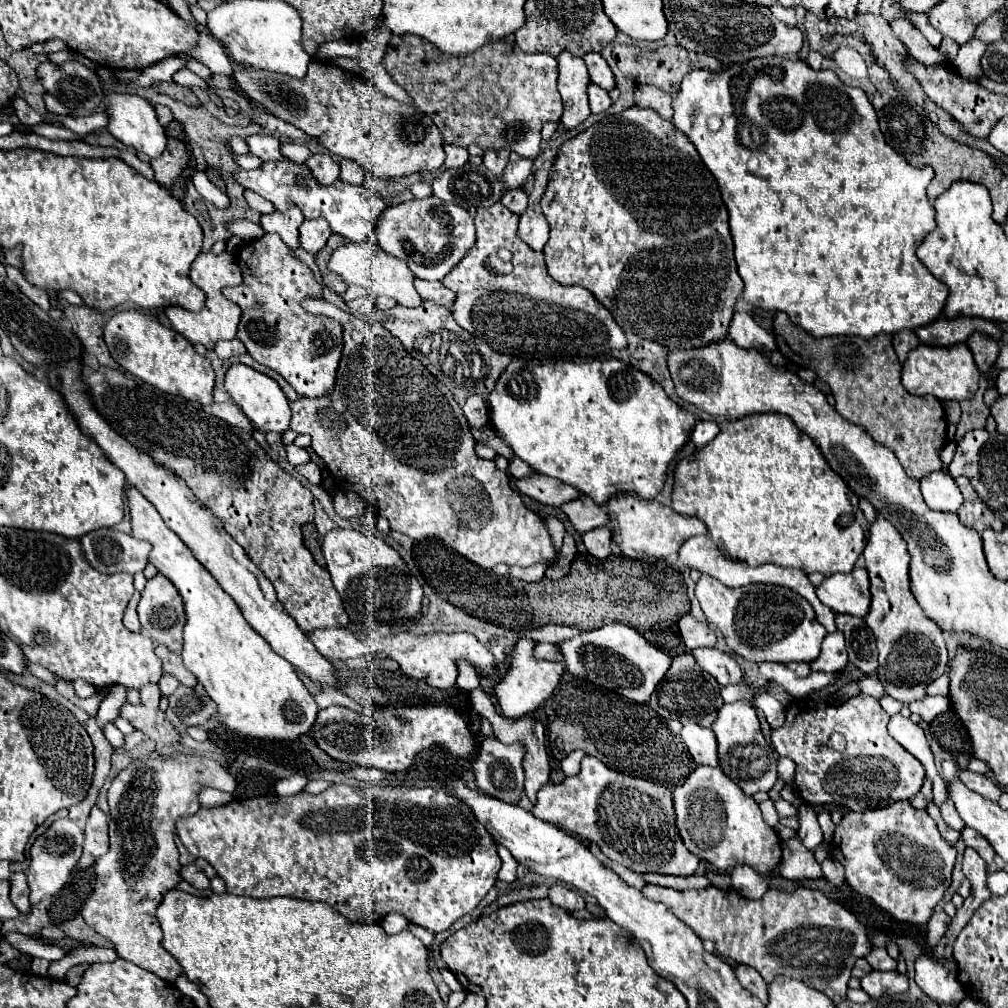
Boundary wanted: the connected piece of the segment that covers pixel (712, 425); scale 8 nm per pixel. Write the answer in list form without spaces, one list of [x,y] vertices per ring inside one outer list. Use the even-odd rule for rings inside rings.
[[[697,421],[693,433],[691,433],[691,441],[695,443],[697,449],[705,447],[715,435],[719,433],[719,425],[715,421]]]

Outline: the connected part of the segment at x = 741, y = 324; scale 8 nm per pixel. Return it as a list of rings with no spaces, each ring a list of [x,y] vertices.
[[[735,313],[729,325],[729,337],[733,337],[733,341],[739,347],[755,347],[755,349],[775,349],[775,339],[773,335],[769,335],[765,329],[761,329],[753,317],[749,313]]]

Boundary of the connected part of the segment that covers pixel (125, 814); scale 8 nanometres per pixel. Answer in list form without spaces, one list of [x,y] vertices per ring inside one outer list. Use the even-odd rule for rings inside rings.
[[[154,754],[146,761],[137,761],[137,763],[129,765],[111,781],[109,793],[107,793],[109,807],[111,807],[111,813],[109,813],[111,847],[95,863],[95,871],[97,871],[95,891],[81,907],[81,915],[89,927],[93,927],[105,939],[113,941],[115,951],[121,959],[131,961],[131,963],[139,965],[141,969],[145,967],[147,971],[155,973],[157,977],[161,977],[167,983],[175,983],[177,977],[183,975],[183,969],[161,947],[163,933],[161,933],[161,925],[155,917],[155,909],[161,901],[161,895],[169,889],[175,889],[175,885],[181,881],[179,851],[177,851],[177,843],[175,843],[175,823],[181,817],[191,817],[197,813],[197,809],[199,809],[197,793],[199,793],[201,785],[209,785],[219,791],[233,793],[237,789],[237,783],[227,773],[227,769],[223,769],[219,763],[215,763],[211,759],[195,757],[195,755],[173,755],[173,757],[165,757],[165,755],[159,757],[159,755]],[[147,768],[154,772],[149,779],[147,779]]]

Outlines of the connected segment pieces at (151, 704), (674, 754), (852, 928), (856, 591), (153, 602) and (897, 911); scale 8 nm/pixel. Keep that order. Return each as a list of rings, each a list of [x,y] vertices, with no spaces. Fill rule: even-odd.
[[[157,683],[143,685],[139,693],[143,697],[141,705],[125,703],[121,707],[121,717],[125,717],[131,725],[135,725],[135,729],[143,731],[159,745],[173,745],[173,747],[179,745],[181,743],[179,731],[167,721],[165,713],[159,711],[159,699],[161,699],[159,685]]]
[[[563,675],[553,695],[545,701],[545,713],[549,719],[549,749],[557,761],[567,757],[573,749],[583,749],[587,755],[609,765],[609,769],[641,779],[689,777],[697,767],[685,745],[665,733],[667,717],[659,717],[661,713],[649,703],[631,703],[585,679]]]
[[[645,885],[641,893],[657,903],[667,905],[667,909],[689,925],[699,939],[711,939],[715,943],[715,951],[721,957],[727,957],[735,963],[745,963],[755,967],[761,977],[771,983],[777,975],[797,979],[821,993],[825,993],[833,1003],[839,1003],[847,997],[847,981],[851,979],[851,969],[859,957],[865,957],[871,951],[871,943],[867,937],[867,929],[849,913],[843,905],[827,899],[819,891],[807,887],[799,887],[793,893],[785,893],[779,889],[769,889],[761,899],[745,899],[737,891],[721,891],[713,885],[705,889],[677,891],[661,885]]]
[[[855,567],[851,573],[829,575],[819,587],[817,597],[835,613],[849,613],[865,617],[869,611],[869,575],[865,569]]]
[[[137,573],[135,575],[135,589],[137,591],[143,591],[141,593],[141,601],[139,601],[139,607],[137,607],[137,613],[139,613],[139,621],[141,621],[141,627],[143,631],[155,641],[155,643],[161,643],[169,649],[173,649],[175,653],[181,651],[183,647],[183,625],[185,625],[185,611],[183,611],[183,599],[179,597],[175,585],[161,573],[157,573],[153,579],[147,581],[145,585],[145,575],[143,573]]]
[[[897,801],[885,809],[843,815],[831,841],[831,857],[845,867],[847,883],[875,901],[897,923],[925,925],[935,905],[951,885],[955,847],[937,831],[927,811],[915,809],[909,801]]]

